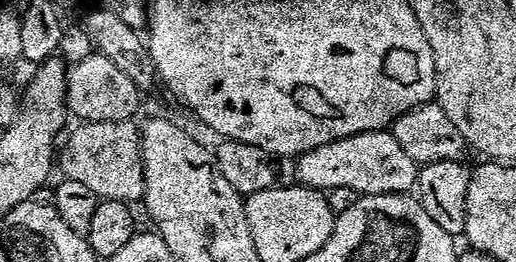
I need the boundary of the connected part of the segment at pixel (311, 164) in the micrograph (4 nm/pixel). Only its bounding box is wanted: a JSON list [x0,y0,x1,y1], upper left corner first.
[295,130,418,196]

